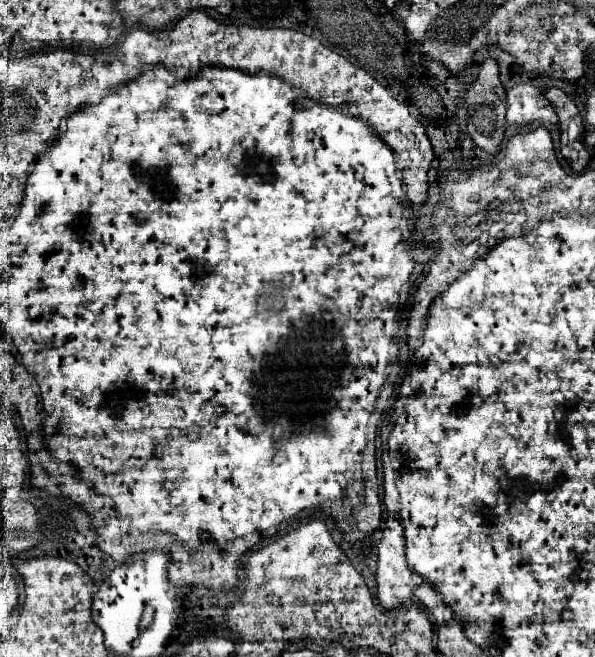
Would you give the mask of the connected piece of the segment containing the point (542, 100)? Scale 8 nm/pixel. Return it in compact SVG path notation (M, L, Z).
M518 84L508 90L506 98L508 98L506 122L510 126L558 124L558 116L540 88L532 84Z

